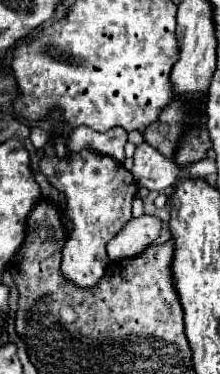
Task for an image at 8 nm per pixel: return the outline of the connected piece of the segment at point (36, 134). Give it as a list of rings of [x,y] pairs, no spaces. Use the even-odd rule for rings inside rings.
[[[32,127],[32,129],[30,129],[30,141],[32,141],[32,145],[34,145],[36,149],[42,149],[42,147],[48,143],[50,137],[52,137],[52,135],[50,135],[48,131],[40,129],[40,127]]]

